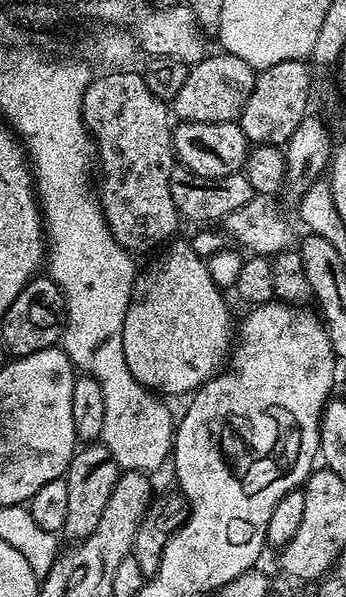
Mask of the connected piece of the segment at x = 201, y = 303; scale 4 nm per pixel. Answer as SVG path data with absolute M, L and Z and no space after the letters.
M169 242L163 248L164 256L137 274L122 329L122 349L130 373L142 386L161 396L195 392L225 366L234 343L234 319L232 323L232 315L224 304L225 292L214 285L207 262L194 251L191 242L176 242Z

